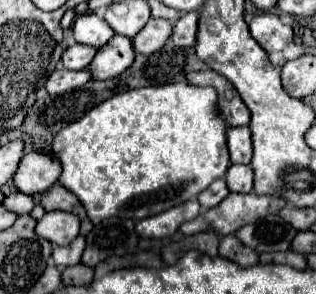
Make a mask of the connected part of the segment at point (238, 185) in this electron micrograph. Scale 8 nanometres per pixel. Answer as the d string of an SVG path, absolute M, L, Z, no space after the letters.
M232 164L226 170L226 184L230 192L252 192L252 180L254 180L254 172L252 166L244 166L244 164Z

